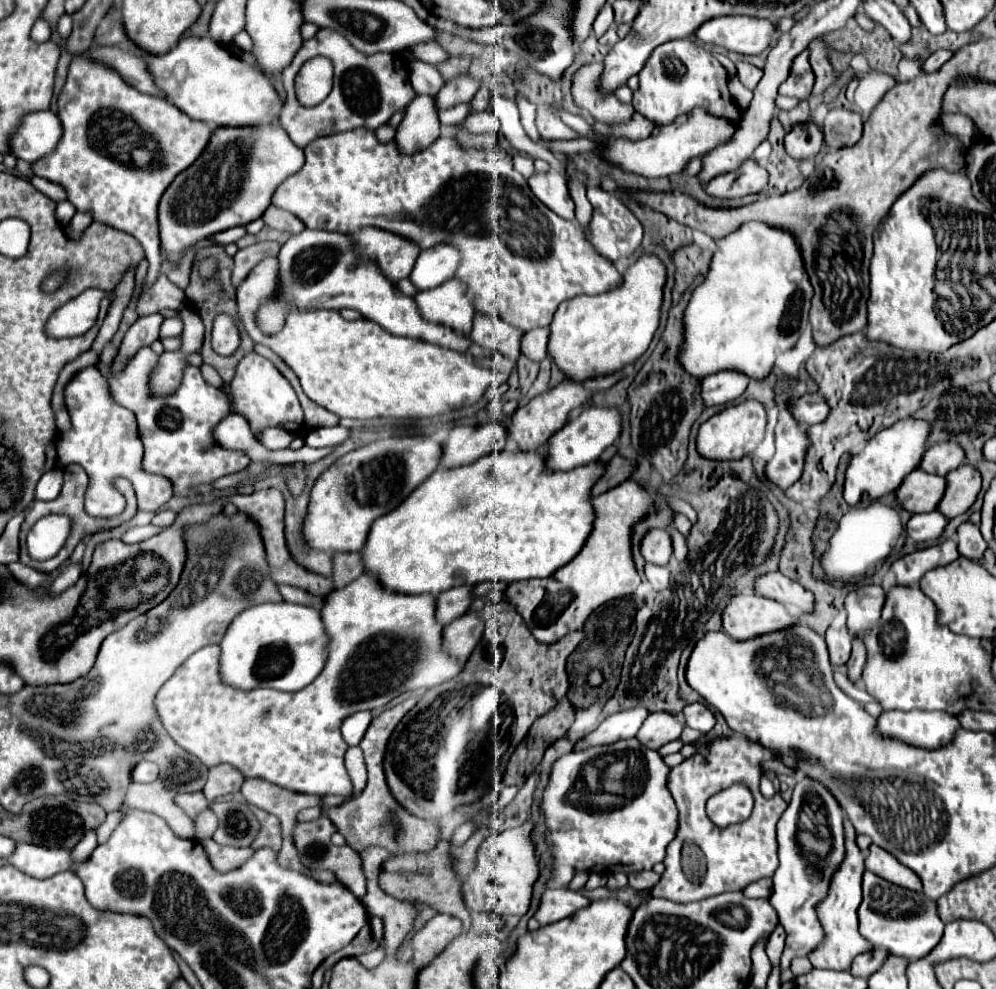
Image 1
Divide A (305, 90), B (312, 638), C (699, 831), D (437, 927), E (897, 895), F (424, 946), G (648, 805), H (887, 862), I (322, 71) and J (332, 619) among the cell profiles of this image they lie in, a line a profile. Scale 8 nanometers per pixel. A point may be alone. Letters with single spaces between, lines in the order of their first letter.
A I
B
C
D F
E
G
H
J

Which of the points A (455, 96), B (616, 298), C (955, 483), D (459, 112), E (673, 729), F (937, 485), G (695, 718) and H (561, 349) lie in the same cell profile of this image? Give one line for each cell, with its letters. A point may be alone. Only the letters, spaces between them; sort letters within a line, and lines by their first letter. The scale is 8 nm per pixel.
A
B H
C
D
E
F
G

